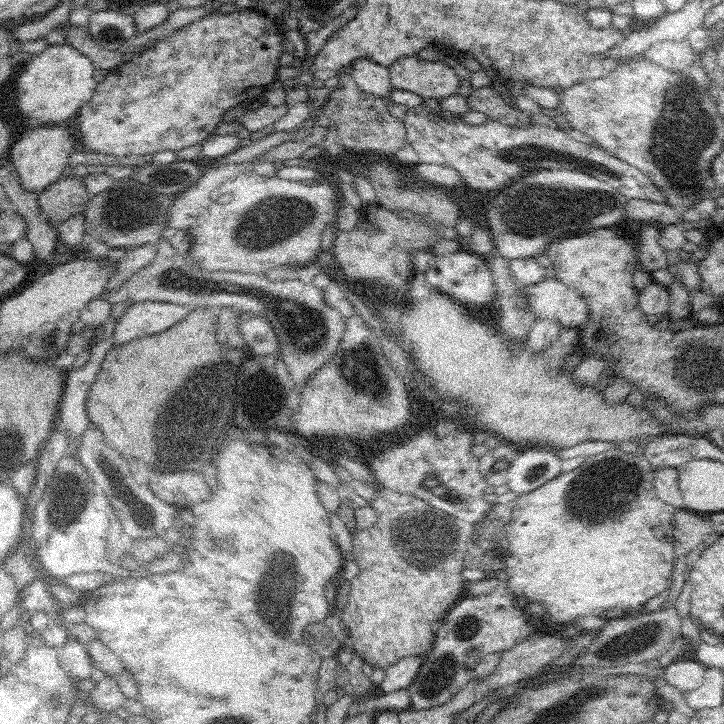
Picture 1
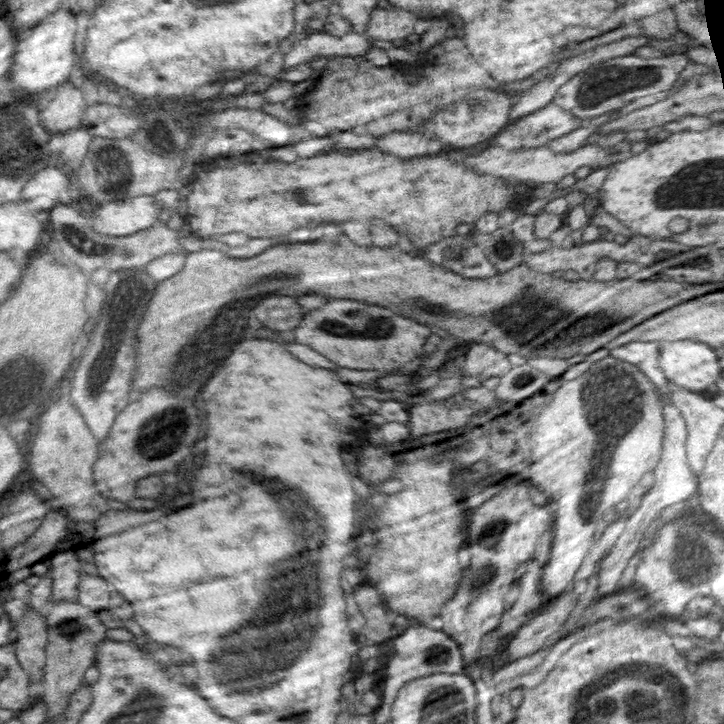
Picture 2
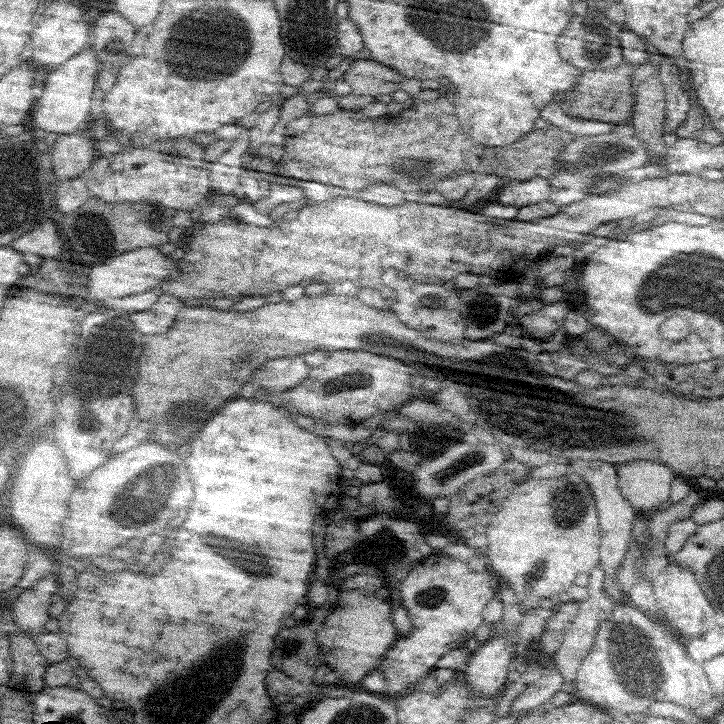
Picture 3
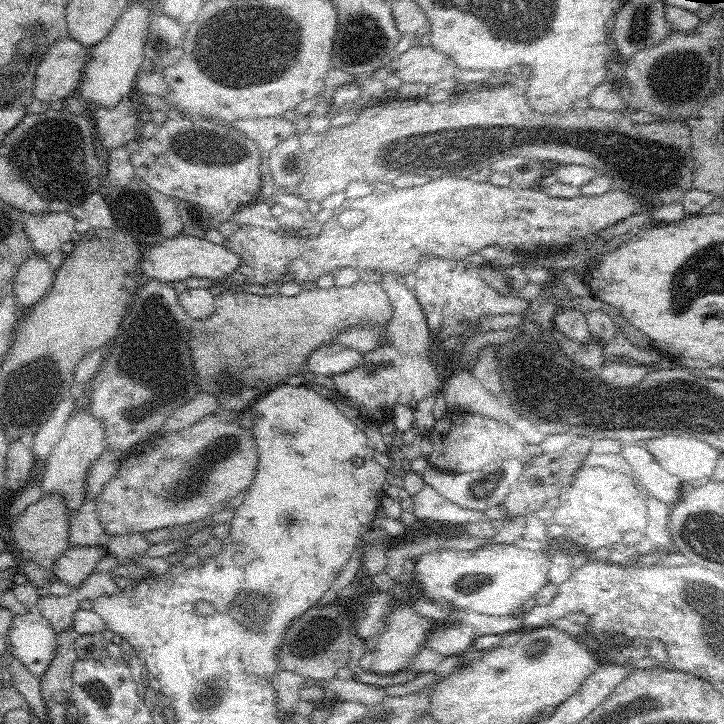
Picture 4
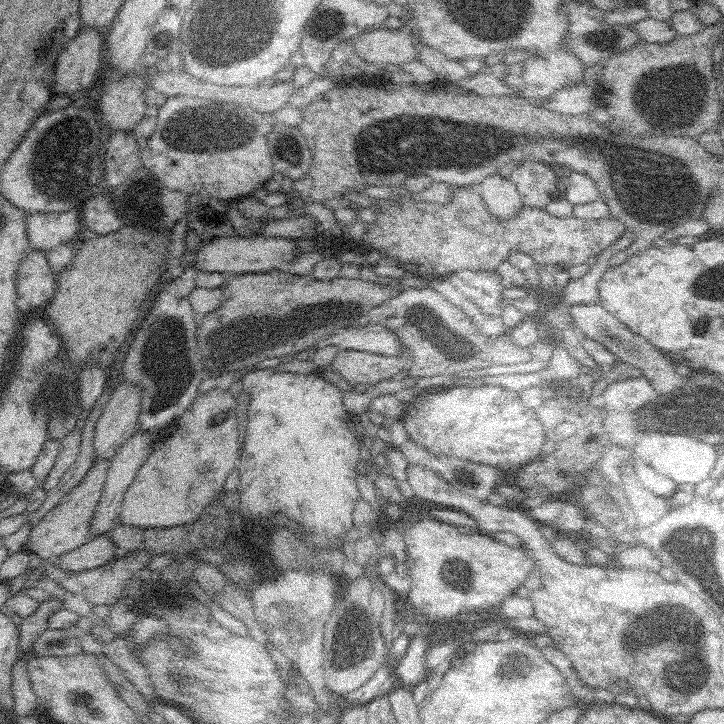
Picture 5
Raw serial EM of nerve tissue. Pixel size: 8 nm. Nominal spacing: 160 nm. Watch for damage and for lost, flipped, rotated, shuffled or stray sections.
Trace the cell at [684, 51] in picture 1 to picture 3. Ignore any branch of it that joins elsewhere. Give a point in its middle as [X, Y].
[648, 95]

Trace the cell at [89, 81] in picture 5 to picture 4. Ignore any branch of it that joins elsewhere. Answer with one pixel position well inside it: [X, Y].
[56, 78]

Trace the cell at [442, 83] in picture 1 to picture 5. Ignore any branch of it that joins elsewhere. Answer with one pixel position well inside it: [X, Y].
[393, 46]

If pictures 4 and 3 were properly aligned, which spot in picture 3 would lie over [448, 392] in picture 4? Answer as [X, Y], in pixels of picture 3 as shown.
[421, 398]

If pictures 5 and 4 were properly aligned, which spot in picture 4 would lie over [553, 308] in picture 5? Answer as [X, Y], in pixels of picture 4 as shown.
[526, 297]

